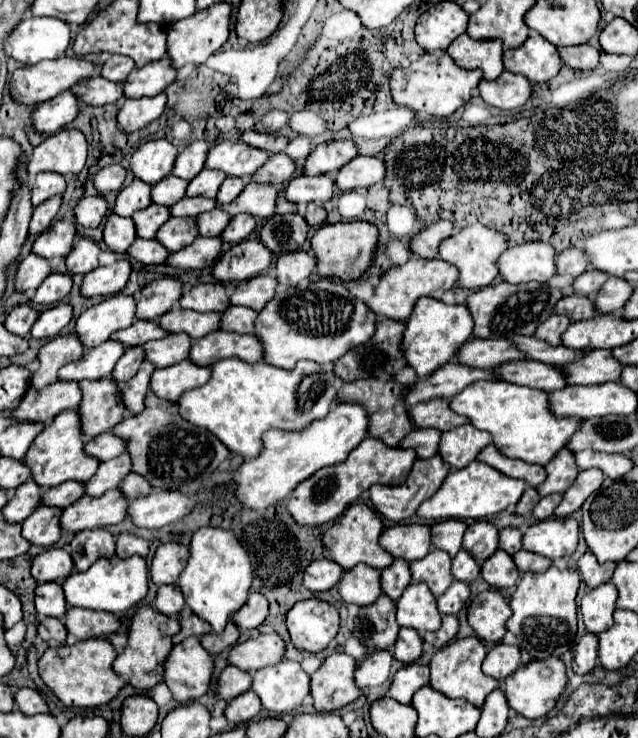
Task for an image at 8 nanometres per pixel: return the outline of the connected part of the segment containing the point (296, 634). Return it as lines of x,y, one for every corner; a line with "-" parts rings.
300,600
286,614
292,644
298,650
322,652
338,632
338,610
322,600

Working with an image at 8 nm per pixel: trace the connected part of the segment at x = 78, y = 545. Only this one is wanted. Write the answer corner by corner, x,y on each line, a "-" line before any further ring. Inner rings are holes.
106,528
82,530
70,542
70,556
76,570
88,570
98,558
112,556
114,548
114,536

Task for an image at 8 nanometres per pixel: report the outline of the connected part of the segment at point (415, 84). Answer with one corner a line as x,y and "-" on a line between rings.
426,52
416,62
410,62
410,66
406,68
400,66
392,72
390,92
392,92
392,100
400,106
408,106
418,114
448,118
470,100
470,92
472,88
478,86
480,80
482,80
480,70
464,70
456,66
448,54
436,56
432,52

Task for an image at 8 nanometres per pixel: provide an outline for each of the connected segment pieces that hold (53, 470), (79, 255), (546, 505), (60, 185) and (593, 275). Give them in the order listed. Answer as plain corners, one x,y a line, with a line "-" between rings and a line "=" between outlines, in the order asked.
66,410
60,412
52,424
48,424
44,428
44,432
40,432
36,436
36,440
32,442
30,450
24,456
26,464
32,470
32,478
40,488
52,488
58,486
66,480
80,480
80,482
88,482
92,478
92,474
96,472
100,460
92,458
90,454
86,454
84,450
84,440
82,440
82,422
80,422
80,412
78,410
=
80,238
72,252
66,256
66,268
70,274
88,274
98,266
98,254
100,248
90,238
=
562,494
544,496
544,498
538,502
538,506
534,508
534,512
532,512
534,518
536,518
536,520
546,520
546,518
550,518
560,502
562,502
=
52,172
48,174
40,174
36,176
36,182
32,186
32,206
38,206
58,194
66,192
66,178
64,176
56,176
=
590,268
586,270
584,274
580,274
576,280
574,280
574,288
578,294
584,294
584,296
596,296
596,292
602,288
602,284
608,280
610,276
606,272
600,272
596,268

